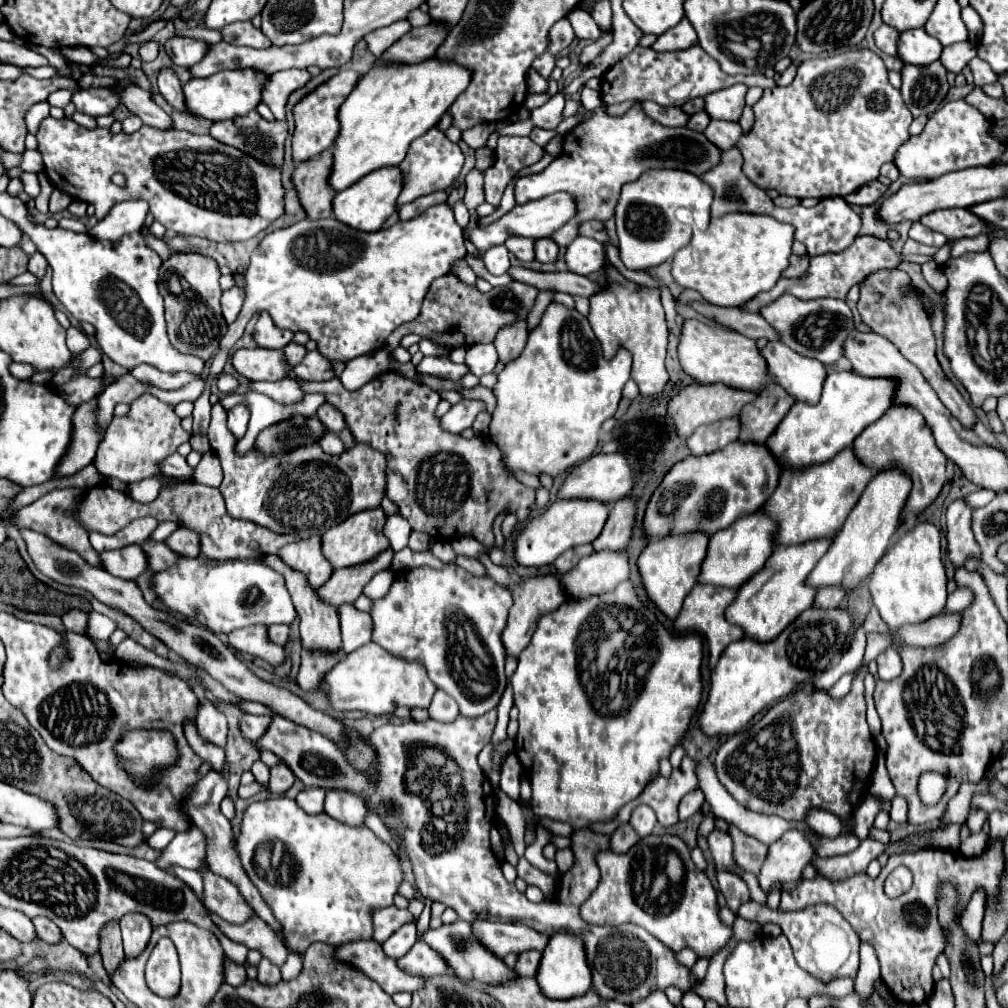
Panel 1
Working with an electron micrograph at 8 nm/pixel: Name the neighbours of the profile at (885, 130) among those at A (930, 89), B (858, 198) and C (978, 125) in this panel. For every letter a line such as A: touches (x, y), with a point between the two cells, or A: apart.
A: touches (904, 104)
B: touches (859, 187)
C: touches (899, 147)

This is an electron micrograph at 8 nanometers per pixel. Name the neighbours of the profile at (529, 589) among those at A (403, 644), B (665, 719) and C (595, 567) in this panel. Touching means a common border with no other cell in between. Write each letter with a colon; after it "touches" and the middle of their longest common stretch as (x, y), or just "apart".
A: touches (508, 612)
B: touches (537, 623)
C: touches (562, 586)

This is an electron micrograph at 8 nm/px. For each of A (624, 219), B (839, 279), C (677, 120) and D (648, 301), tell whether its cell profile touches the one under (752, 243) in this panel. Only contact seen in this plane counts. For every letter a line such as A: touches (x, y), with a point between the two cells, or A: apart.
A: touches (690, 237)
B: touches (761, 292)
C: apart
D: apart

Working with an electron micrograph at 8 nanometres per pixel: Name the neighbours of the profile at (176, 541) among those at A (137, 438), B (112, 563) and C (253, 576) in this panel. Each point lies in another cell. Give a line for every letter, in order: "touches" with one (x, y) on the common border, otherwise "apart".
A: apart
B: apart
C: touches (187, 555)

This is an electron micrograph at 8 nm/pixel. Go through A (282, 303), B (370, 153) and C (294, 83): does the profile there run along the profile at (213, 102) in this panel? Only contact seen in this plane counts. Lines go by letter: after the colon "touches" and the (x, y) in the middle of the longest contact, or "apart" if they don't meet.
A: apart
B: apart
C: touches (264, 88)

